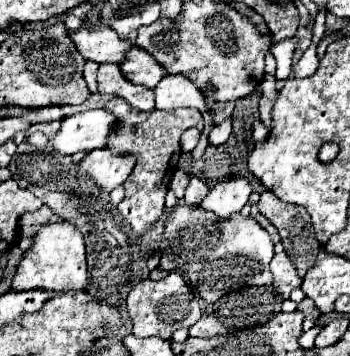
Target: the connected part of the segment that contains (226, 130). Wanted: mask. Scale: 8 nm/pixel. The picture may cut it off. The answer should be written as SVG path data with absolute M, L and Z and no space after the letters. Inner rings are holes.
M226 118L222 124L218 124L218 126L214 126L214 128L212 128L212 132L210 132L208 140L210 140L210 144L214 144L214 146L224 144L224 142L228 140L230 132L232 132L232 120L230 120L230 118Z

